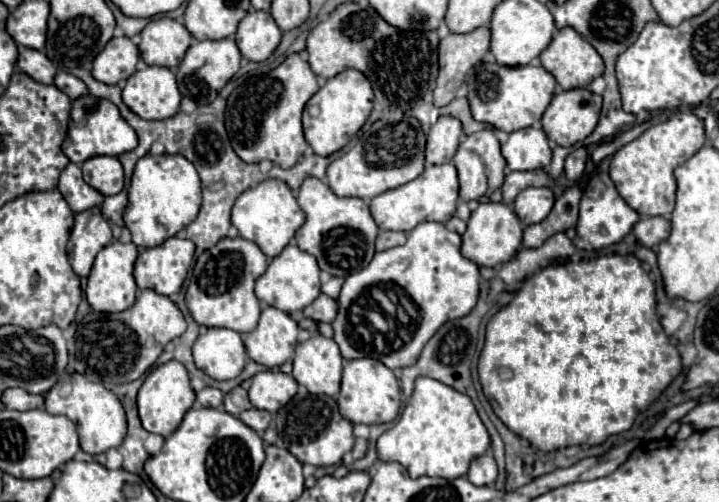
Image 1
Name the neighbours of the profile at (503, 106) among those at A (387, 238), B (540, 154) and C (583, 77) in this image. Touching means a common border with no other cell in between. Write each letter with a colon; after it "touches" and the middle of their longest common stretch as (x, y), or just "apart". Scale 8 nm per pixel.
A: apart
B: touches (521, 128)
C: touches (551, 74)

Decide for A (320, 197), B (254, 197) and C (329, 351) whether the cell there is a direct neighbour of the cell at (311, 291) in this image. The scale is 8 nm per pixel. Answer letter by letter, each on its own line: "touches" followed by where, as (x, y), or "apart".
A: touches (309, 254)
B: touches (281, 250)
C: apart

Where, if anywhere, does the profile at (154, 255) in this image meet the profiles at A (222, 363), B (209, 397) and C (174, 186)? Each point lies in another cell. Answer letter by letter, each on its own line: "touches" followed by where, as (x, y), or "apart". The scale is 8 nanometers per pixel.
A: apart
B: apart
C: touches (161, 243)

